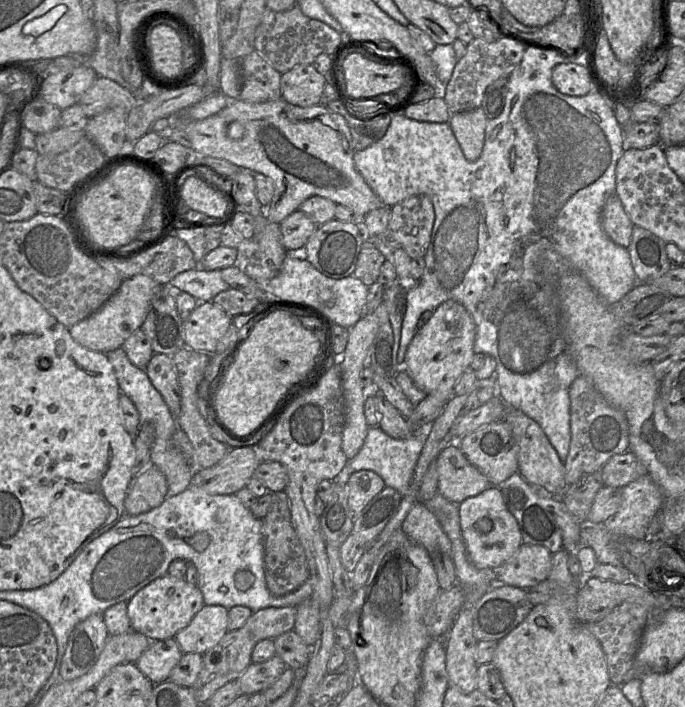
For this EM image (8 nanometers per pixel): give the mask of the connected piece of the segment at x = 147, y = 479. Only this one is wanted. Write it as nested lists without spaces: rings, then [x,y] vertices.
[[[154,465],[144,469],[139,475],[133,475],[127,491],[124,508],[129,516],[137,516],[159,507],[167,497],[167,480],[165,475]]]

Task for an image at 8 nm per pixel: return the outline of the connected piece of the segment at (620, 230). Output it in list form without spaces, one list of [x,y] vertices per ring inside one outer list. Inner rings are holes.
[[[612,194],[606,200],[601,220],[604,232],[613,242],[625,248],[630,245],[633,223],[626,214],[617,194]]]

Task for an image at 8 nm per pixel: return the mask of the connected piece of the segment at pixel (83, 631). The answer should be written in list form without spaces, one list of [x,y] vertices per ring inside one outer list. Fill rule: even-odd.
[[[93,614],[71,632],[60,667],[60,679],[70,681],[87,674],[96,664],[108,638],[103,614]]]

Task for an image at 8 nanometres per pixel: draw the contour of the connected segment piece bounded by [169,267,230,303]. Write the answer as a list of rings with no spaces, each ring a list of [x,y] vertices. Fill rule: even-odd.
[[[200,267],[181,272],[169,283],[193,296],[198,303],[212,302],[217,294],[230,288],[222,279],[220,270],[205,270]]]

